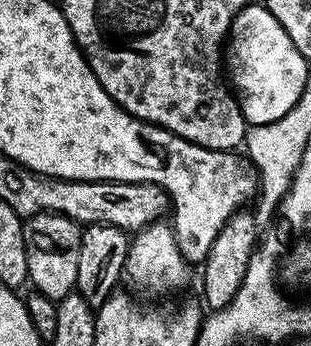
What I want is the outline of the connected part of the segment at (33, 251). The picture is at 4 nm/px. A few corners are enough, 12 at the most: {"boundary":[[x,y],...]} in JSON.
{"boundary":[[23,224],[30,286],[56,301],[75,291],[80,224]]}

